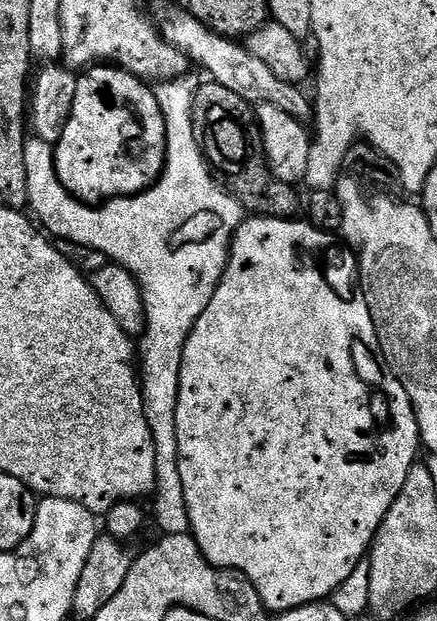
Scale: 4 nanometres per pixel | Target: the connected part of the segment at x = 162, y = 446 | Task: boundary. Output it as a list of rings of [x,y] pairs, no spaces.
[[[189,78],[167,80],[164,81],[163,86],[156,89],[159,110],[163,110],[167,130],[165,169],[161,171],[161,177],[146,192],[140,192],[134,196],[119,196],[116,200],[107,200],[104,204],[96,206],[75,199],[61,185],[57,177],[53,161],[54,145],[36,138],[29,138],[25,141],[29,208],[36,223],[50,237],[58,241],[79,242],[83,246],[103,253],[112,263],[122,264],[137,279],[137,284],[141,288],[141,297],[145,307],[145,334],[139,340],[139,379],[147,414],[147,426],[151,426],[151,438],[155,442],[155,486],[151,493],[151,501],[153,500],[151,520],[157,523],[158,533],[161,536],[190,534],[187,498],[183,498],[183,478],[179,478],[179,462],[181,461],[179,442],[175,434],[179,370],[183,362],[183,350],[189,337],[189,329],[195,326],[199,314],[207,310],[207,302],[211,302],[225,273],[230,249],[227,245],[227,235],[236,232],[243,219],[241,202],[236,195],[230,194],[222,185],[221,189],[208,176],[209,172],[211,173],[211,165],[201,150],[201,141],[197,139],[197,131],[193,128],[193,95],[197,89],[198,85],[192,84]]]

